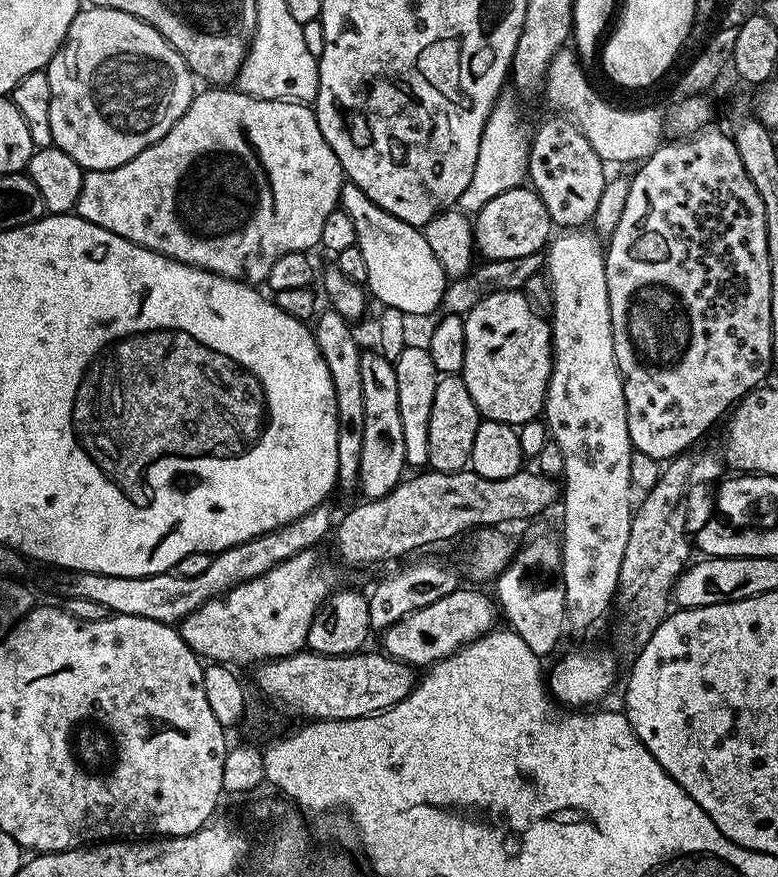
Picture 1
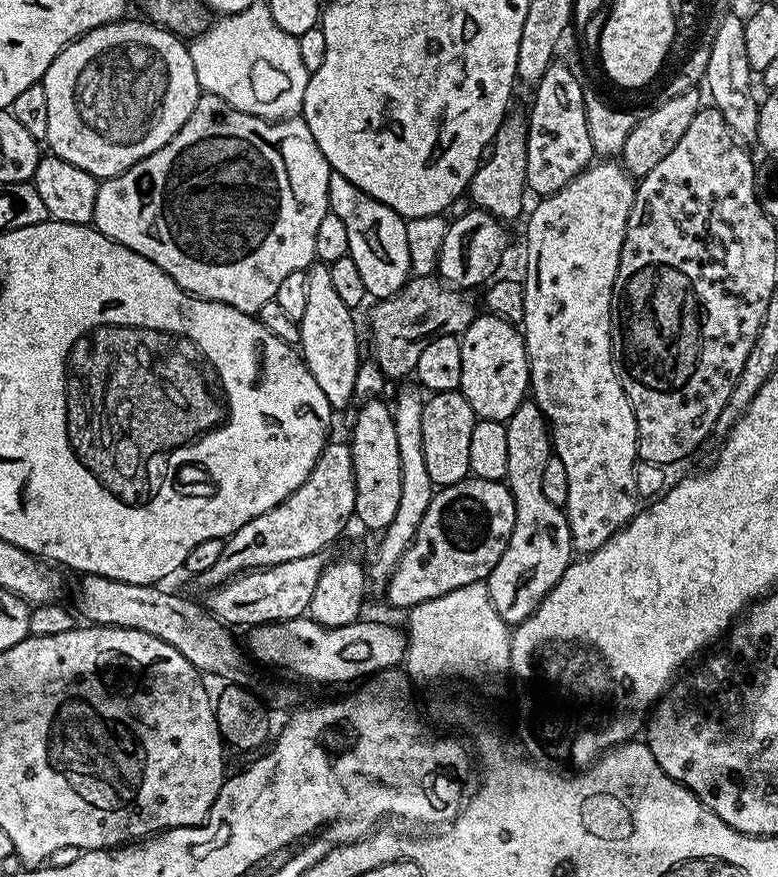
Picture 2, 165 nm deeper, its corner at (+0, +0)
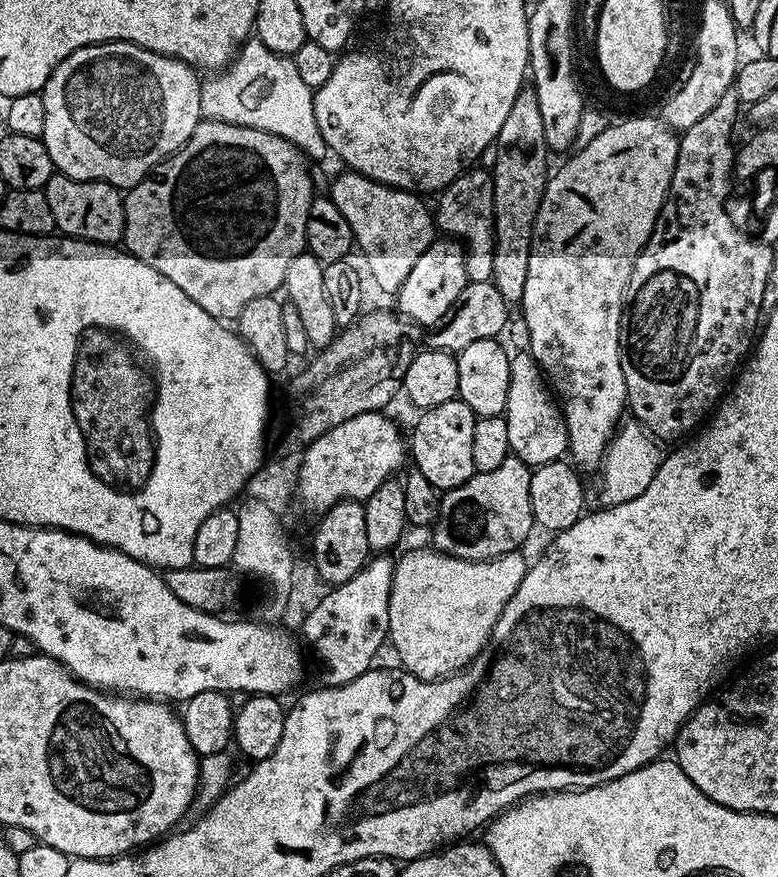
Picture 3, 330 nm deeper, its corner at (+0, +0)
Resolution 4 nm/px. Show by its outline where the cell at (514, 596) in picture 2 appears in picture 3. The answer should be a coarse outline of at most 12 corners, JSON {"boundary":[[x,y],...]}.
{"boundary":[[529,351],[510,358],[509,451],[533,468],[568,452],[563,409]]}

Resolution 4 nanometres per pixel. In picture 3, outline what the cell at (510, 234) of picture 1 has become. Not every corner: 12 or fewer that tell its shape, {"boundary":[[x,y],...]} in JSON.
{"boundary":[[437,238],[395,293],[400,315],[435,326],[468,281],[464,245]]}

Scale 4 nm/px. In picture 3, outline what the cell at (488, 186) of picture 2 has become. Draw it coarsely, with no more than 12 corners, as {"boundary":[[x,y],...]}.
{"boundary":[[466,170],[439,193],[437,229],[464,245],[466,274],[491,280],[494,182]]}

